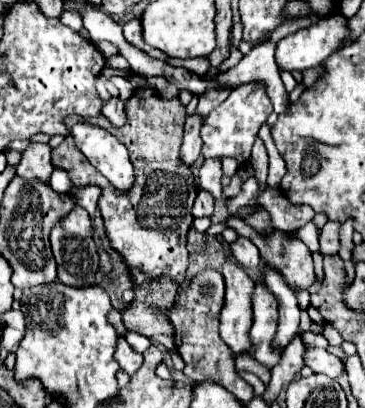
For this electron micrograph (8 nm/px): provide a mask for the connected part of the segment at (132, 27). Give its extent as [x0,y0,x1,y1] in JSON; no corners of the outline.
[123,18,167,60]

